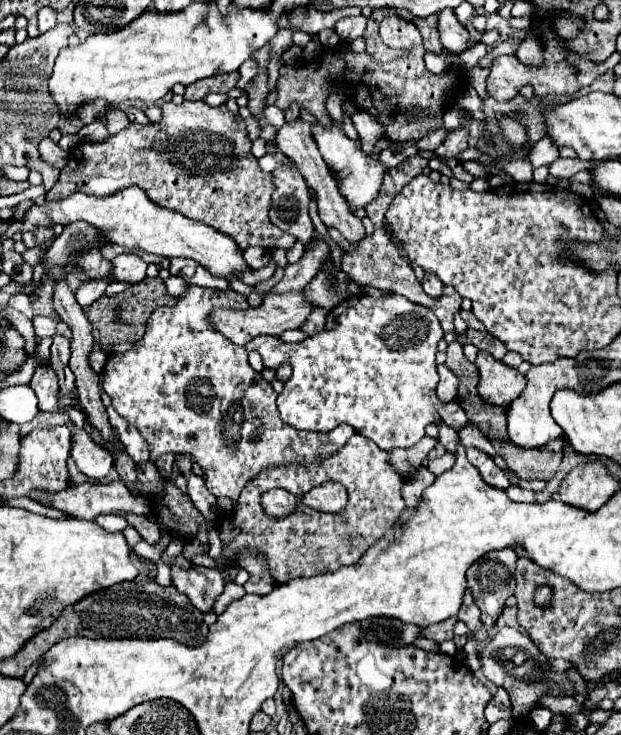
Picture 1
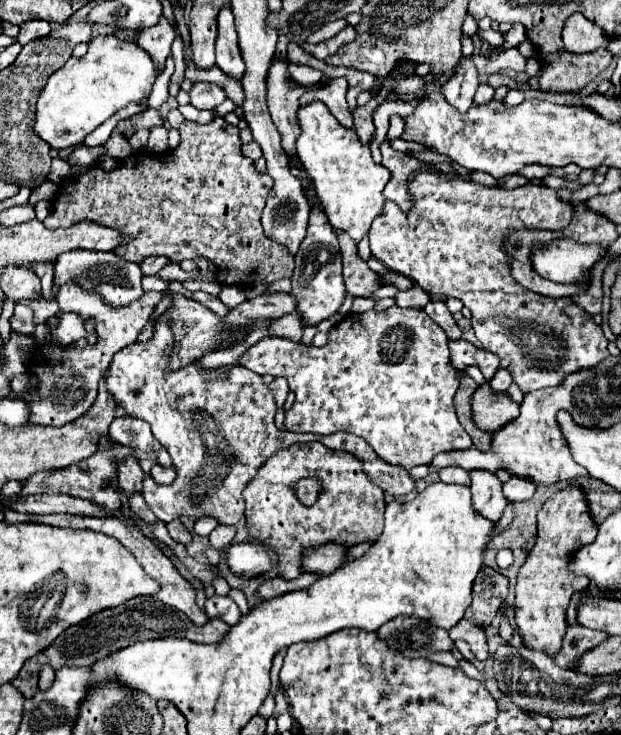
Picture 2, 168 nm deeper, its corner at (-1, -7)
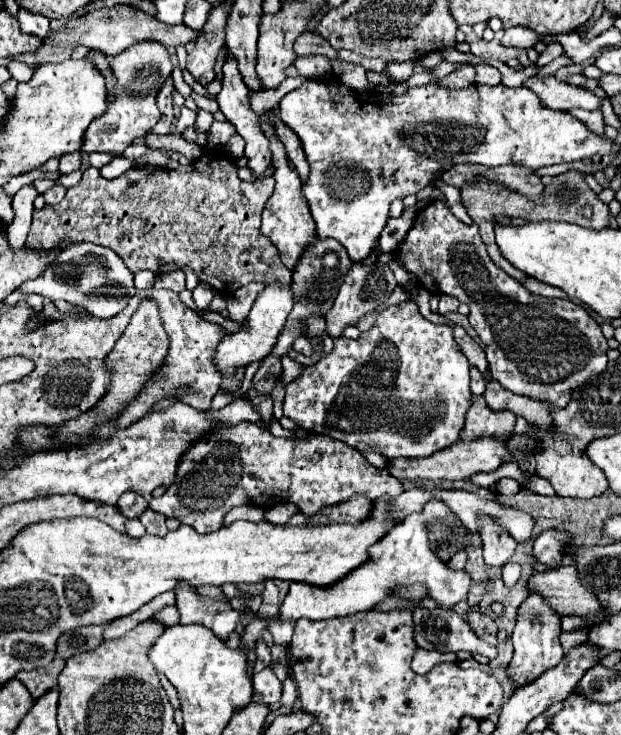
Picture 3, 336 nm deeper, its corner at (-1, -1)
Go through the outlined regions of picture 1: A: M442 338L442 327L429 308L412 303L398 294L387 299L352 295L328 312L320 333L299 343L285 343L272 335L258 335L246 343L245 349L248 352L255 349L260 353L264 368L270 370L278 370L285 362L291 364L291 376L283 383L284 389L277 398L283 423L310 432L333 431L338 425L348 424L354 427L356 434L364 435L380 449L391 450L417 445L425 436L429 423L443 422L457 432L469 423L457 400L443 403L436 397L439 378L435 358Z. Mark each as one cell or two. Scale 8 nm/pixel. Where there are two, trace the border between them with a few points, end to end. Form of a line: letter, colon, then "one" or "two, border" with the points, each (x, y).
A: one

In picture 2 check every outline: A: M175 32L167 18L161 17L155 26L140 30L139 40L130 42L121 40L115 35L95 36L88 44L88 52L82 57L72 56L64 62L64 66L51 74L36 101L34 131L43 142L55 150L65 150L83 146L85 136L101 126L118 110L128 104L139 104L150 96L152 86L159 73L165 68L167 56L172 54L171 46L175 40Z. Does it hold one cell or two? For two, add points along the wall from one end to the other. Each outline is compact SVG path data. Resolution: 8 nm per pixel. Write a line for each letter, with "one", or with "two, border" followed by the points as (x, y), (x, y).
A: two, border (136, 45), (149, 55), (158, 73)

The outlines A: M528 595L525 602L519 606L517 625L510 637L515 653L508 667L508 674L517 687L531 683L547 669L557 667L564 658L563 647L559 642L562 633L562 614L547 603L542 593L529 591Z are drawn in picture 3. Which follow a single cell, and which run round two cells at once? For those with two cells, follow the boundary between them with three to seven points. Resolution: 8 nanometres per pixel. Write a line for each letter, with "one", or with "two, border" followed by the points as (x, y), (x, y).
A: one

